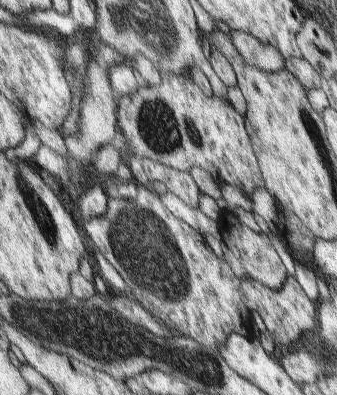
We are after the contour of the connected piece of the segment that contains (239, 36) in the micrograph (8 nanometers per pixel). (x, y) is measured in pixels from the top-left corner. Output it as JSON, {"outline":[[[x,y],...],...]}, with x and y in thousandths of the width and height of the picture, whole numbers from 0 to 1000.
{"outline":[[[685,78],[685,106],[697,111],[703,132],[739,167],[777,167],[792,180],[831,180],[846,170],[849,152],[816,116],[769,106],[757,91],[730,81]]]}

